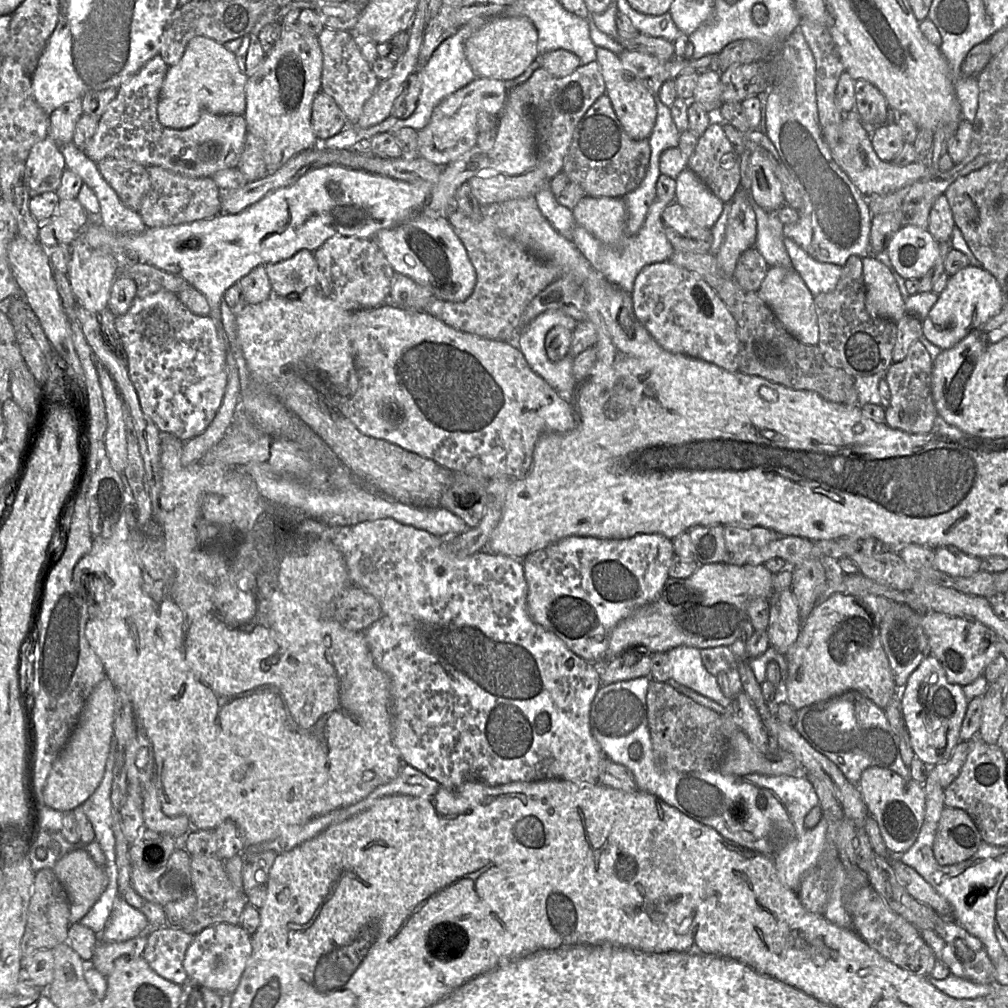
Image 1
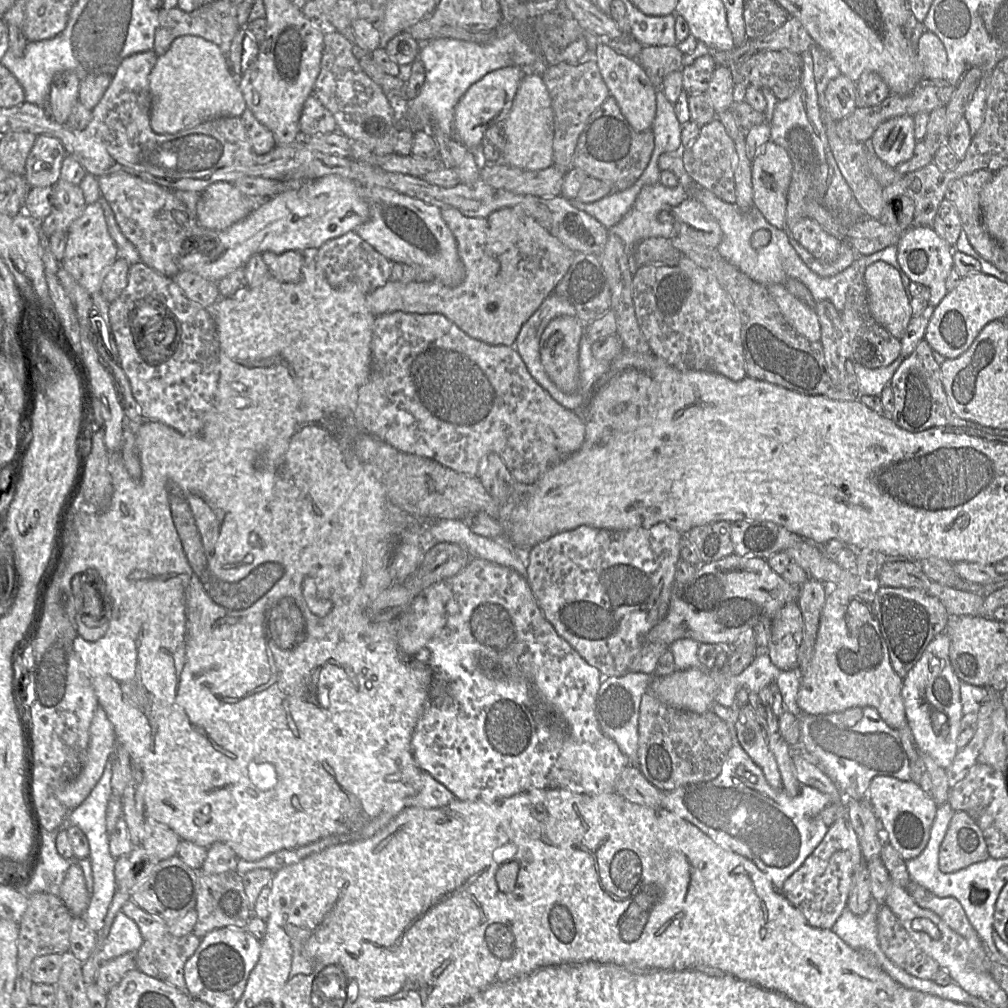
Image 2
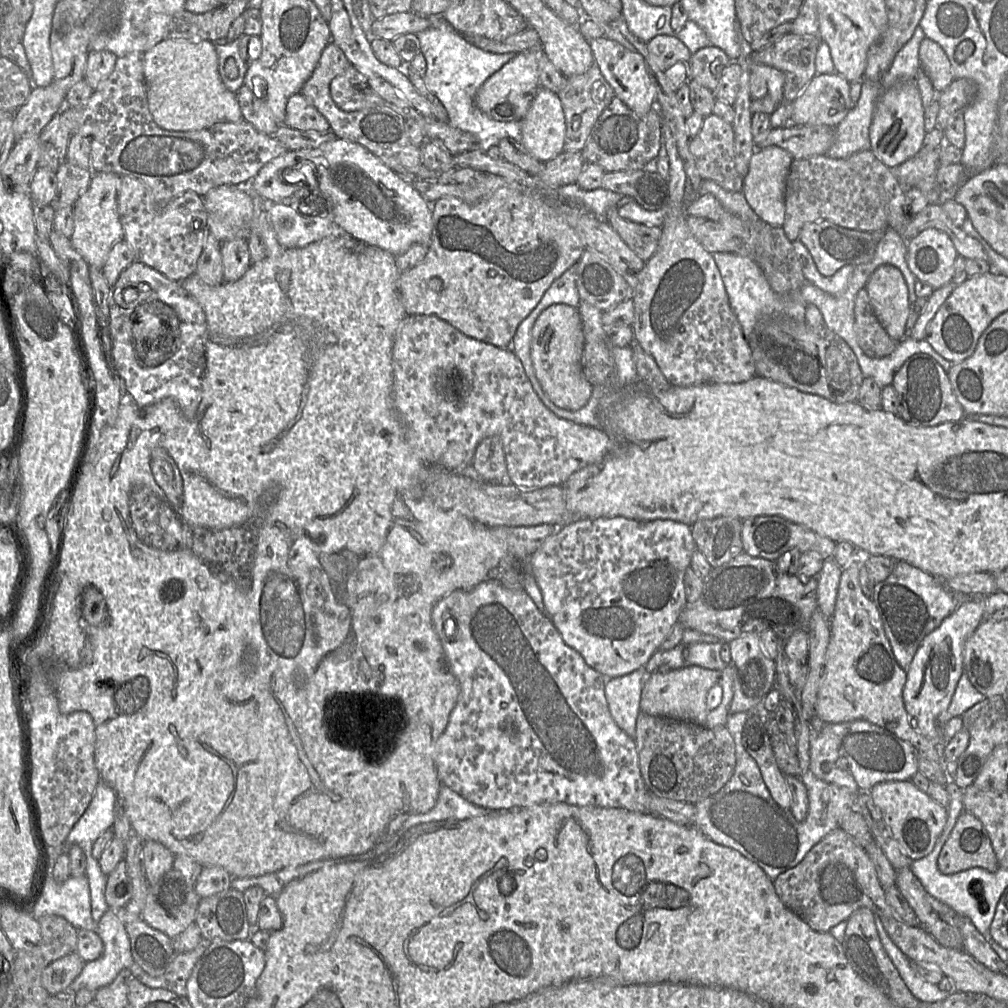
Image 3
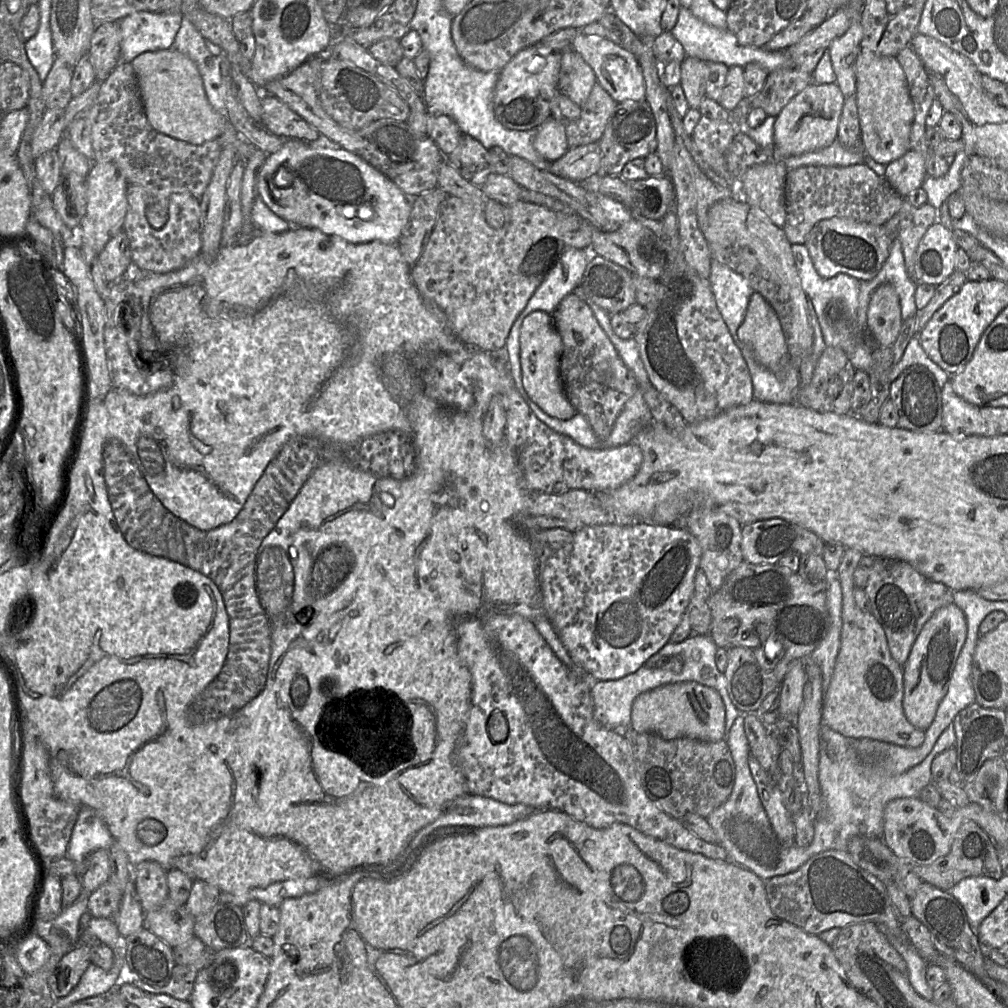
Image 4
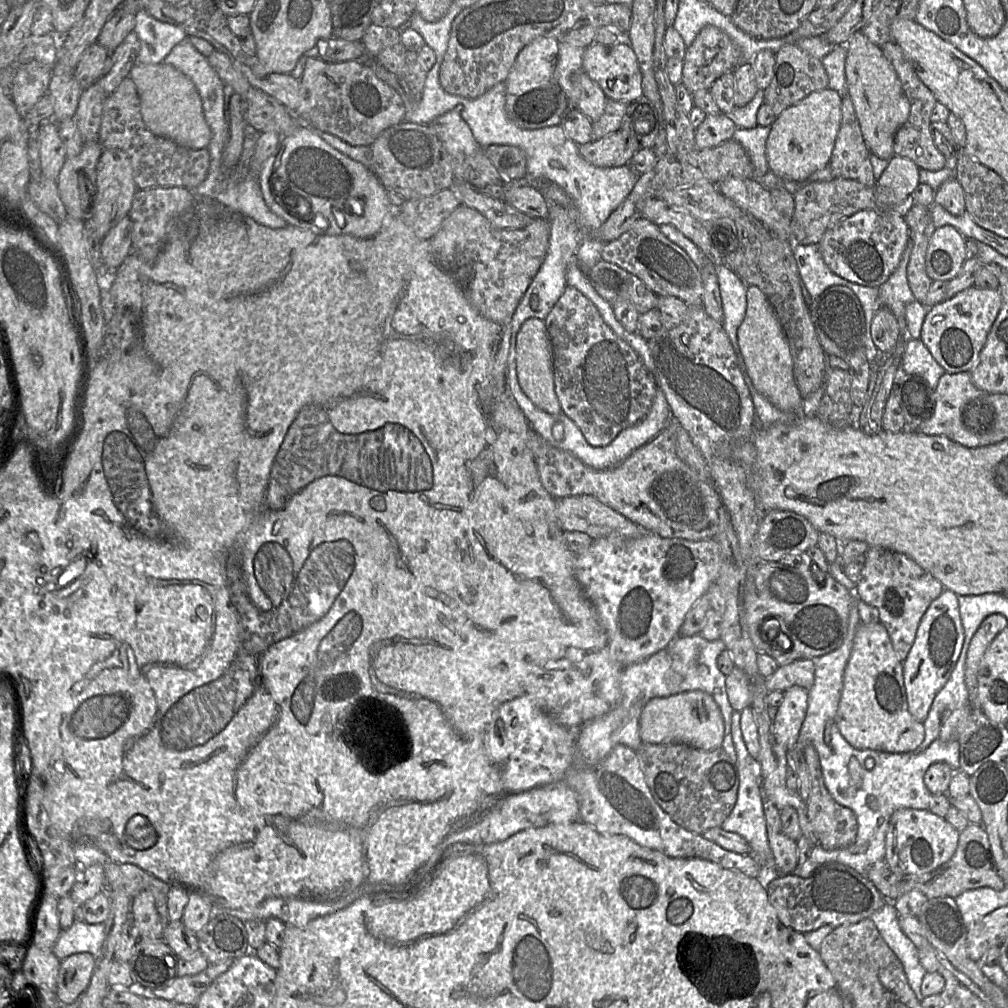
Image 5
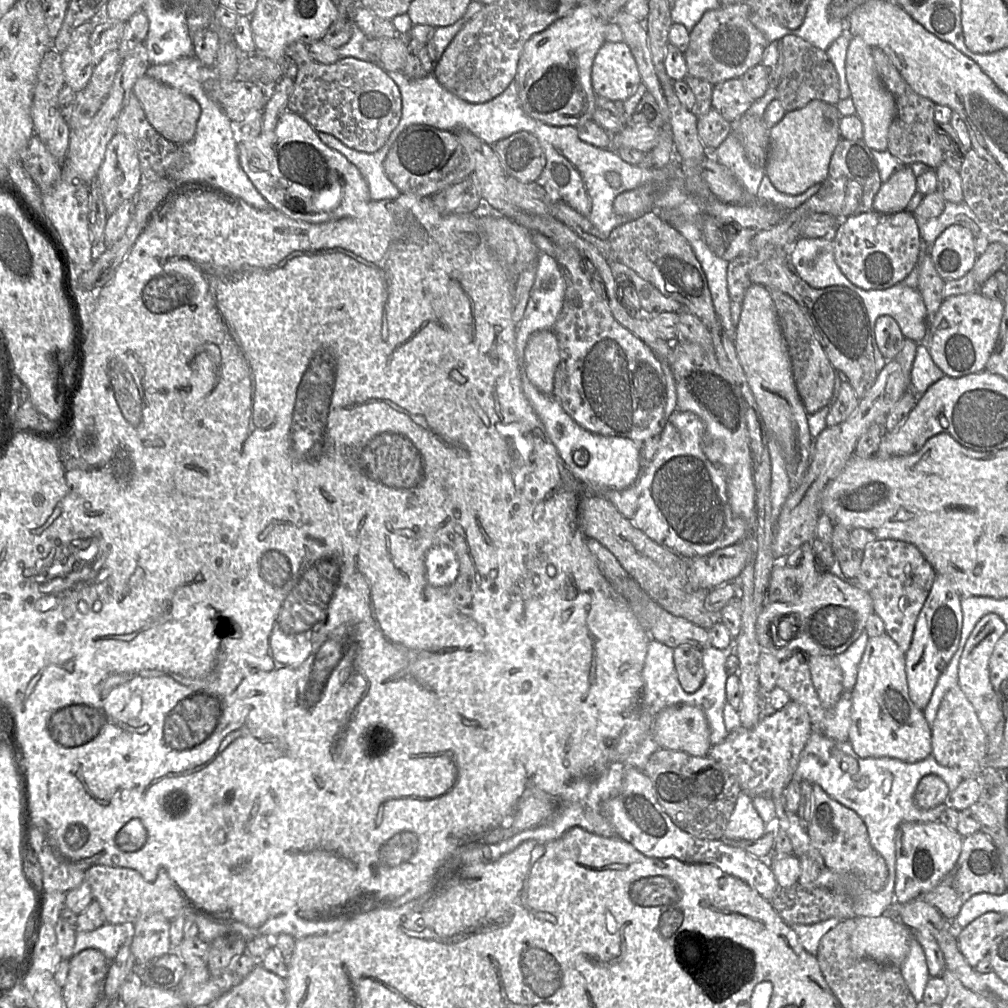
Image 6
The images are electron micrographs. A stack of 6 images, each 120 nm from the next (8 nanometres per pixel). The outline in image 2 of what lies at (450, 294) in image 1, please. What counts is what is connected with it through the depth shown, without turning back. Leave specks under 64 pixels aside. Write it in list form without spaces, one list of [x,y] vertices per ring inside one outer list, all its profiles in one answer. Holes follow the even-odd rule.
[[[380,186],[362,187],[362,189],[364,190],[364,198],[369,205],[370,215],[365,223],[355,229],[358,236],[392,263],[400,262],[421,267],[431,274],[433,279],[447,286],[457,286],[464,280],[466,272],[458,254],[457,242],[453,233],[443,220],[440,208]]]

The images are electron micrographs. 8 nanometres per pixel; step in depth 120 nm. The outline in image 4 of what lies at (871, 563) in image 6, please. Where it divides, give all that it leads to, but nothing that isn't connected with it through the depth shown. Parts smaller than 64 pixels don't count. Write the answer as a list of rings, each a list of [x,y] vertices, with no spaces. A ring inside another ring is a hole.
[[[876,558],[864,591],[871,613],[885,632],[892,658],[902,667],[924,624],[939,608],[953,603],[954,592],[942,583],[925,578],[909,563],[887,558]]]

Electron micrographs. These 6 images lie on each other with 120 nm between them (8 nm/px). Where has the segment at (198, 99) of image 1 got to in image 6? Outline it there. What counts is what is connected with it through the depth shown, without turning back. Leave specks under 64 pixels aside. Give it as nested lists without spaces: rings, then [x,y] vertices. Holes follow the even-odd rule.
[[[146,75],[136,81],[133,90],[148,122],[161,136],[178,145],[187,144],[193,139],[200,117],[200,106],[194,98]]]

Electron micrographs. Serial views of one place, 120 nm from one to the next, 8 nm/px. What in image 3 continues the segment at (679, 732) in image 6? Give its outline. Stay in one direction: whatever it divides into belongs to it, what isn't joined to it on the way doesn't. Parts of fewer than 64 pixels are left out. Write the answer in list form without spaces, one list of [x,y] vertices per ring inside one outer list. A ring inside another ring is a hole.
[[[733,664],[723,670],[709,670],[698,666],[672,669],[666,673],[658,671],[646,676],[640,699],[640,711],[652,716],[691,722],[705,728],[725,726],[729,715],[729,704],[733,697],[733,681],[736,671]]]

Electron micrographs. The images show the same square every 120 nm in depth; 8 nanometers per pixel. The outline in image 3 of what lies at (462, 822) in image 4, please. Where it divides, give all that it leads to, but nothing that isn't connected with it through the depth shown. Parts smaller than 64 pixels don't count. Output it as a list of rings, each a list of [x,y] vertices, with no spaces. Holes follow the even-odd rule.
[[[441,784],[434,807],[426,813],[409,816],[402,825],[402,833],[420,824],[463,820],[483,816],[489,811],[494,810],[487,810],[487,808],[475,805],[447,785]]]

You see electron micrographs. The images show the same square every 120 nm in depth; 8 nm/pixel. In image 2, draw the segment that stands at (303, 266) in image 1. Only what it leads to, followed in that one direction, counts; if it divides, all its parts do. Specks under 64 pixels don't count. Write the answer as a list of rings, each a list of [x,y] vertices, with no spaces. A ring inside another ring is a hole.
[[[266,251],[261,254],[272,277],[284,283],[296,283],[301,279],[304,253],[286,251],[276,254]]]

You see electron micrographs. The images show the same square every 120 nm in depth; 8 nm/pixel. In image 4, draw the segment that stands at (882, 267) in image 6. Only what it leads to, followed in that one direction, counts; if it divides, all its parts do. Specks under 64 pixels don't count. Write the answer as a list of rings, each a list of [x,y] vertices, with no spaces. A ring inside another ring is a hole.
[[[832,218],[819,221],[811,230],[805,246],[818,274],[823,278],[831,278],[839,273],[848,274],[859,281],[873,279],[887,260],[895,235],[888,234],[882,226],[853,222],[847,219]]]

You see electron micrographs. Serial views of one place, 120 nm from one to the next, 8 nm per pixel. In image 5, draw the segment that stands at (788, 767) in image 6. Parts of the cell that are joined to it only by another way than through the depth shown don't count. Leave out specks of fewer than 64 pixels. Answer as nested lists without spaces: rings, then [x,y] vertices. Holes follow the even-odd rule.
[[[795,685],[783,692],[782,702],[772,721],[772,732],[777,742],[787,751],[797,744],[807,706],[808,691],[806,689]]]

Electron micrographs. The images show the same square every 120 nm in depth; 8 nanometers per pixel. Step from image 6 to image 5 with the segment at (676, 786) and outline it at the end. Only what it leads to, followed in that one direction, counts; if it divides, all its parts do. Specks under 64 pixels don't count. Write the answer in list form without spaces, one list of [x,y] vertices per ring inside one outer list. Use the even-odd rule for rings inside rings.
[[[642,742],[635,751],[652,797],[677,825],[699,835],[710,828],[721,827],[736,803],[739,786],[736,762],[722,748],[704,751],[680,743]]]

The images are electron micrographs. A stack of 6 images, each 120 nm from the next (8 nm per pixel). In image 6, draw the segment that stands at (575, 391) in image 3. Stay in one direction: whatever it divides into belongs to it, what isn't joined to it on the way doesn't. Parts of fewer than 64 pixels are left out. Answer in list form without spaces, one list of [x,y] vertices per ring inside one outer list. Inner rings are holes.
[[[552,330],[533,333],[525,348],[525,373],[542,393],[553,395],[554,375],[559,364],[558,340]]]

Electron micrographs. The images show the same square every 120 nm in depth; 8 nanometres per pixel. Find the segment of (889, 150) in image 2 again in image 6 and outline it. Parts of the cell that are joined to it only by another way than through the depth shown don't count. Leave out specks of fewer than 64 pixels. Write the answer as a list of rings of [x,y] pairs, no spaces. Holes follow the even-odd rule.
[[[852,36],[846,56],[846,78],[851,92],[851,98],[856,109],[856,115],[863,124],[863,139],[865,144],[875,151],[888,149],[888,131],[896,116],[897,108],[893,95],[882,83],[869,46],[860,36]]]

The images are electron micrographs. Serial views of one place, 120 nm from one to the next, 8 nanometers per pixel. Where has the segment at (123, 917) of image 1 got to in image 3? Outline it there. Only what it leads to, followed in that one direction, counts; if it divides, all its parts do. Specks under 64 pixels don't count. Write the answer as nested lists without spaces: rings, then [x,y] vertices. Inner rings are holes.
[[[108,909],[96,925],[96,933],[103,943],[103,953],[96,960],[86,962],[81,973],[69,987],[69,991],[76,993],[82,988],[96,992],[99,988],[110,984],[118,973],[129,968],[134,962],[130,951],[130,941],[121,918],[112,910]]]

